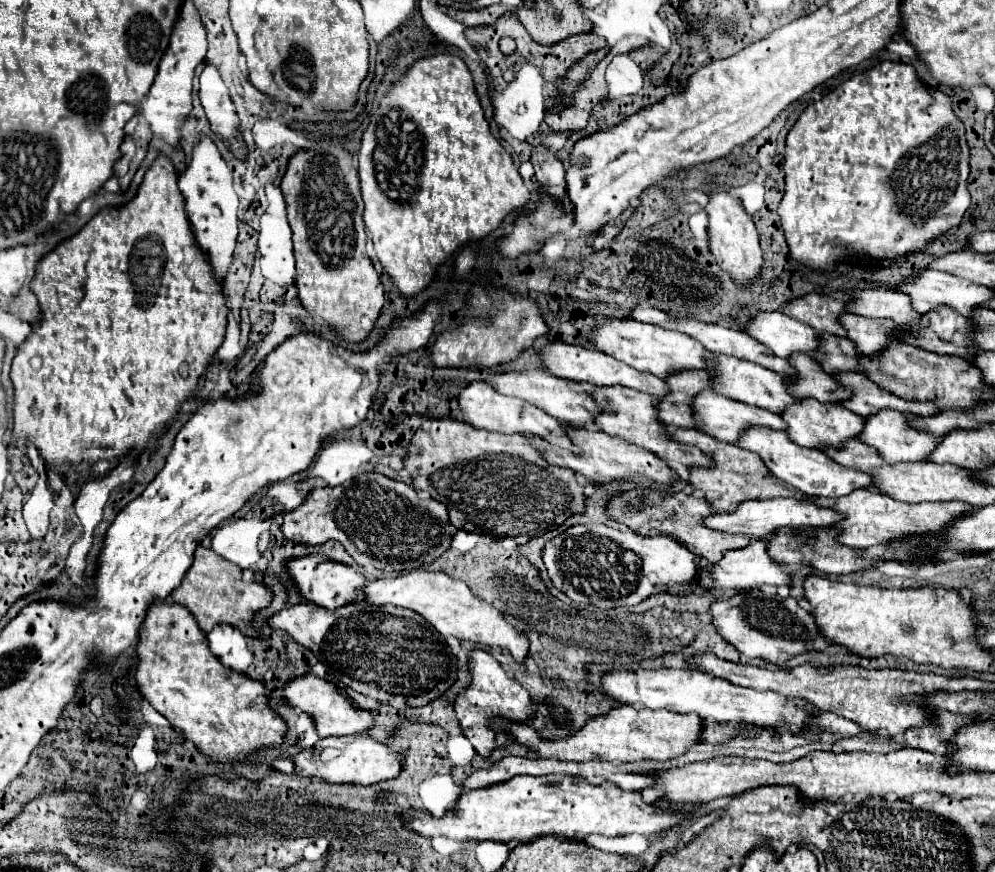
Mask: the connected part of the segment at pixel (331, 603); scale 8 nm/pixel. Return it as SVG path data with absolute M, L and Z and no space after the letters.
M310 554L304 558L292 558L286 562L286 570L294 580L300 596L312 604L318 604L324 608L338 608L338 606L344 606L346 602L360 602L364 598L362 586L366 584L366 578L356 570L352 570L350 566L330 562L324 556Z

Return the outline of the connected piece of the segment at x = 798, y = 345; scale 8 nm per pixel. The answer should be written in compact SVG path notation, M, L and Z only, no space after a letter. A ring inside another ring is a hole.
M758 312L744 326L744 332L768 346L780 358L792 352L812 352L816 348L818 332L804 322L788 318L782 312Z

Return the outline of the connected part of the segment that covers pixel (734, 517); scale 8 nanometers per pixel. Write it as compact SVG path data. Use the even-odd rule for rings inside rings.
M772 498L772 500L744 500L736 506L734 512L724 514L710 514L702 522L708 528L732 532L732 534L748 534L756 538L766 538L776 528L796 528L796 530L808 530L808 528L828 528L830 524L838 522L842 516L830 508L818 508L810 500L798 500L798 498Z

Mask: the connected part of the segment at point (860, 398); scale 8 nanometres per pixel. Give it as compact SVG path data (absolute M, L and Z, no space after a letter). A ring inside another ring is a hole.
M838 372L838 374L834 374L834 378L844 388L852 390L852 396L838 404L852 410L854 414L860 414L862 418L870 416L878 410L884 410L884 408L898 410L904 414L916 414L916 416L930 416L930 414L940 412L930 402L910 402L892 392L886 392L878 384L874 384L870 378L866 378L864 374L858 374L858 372Z

